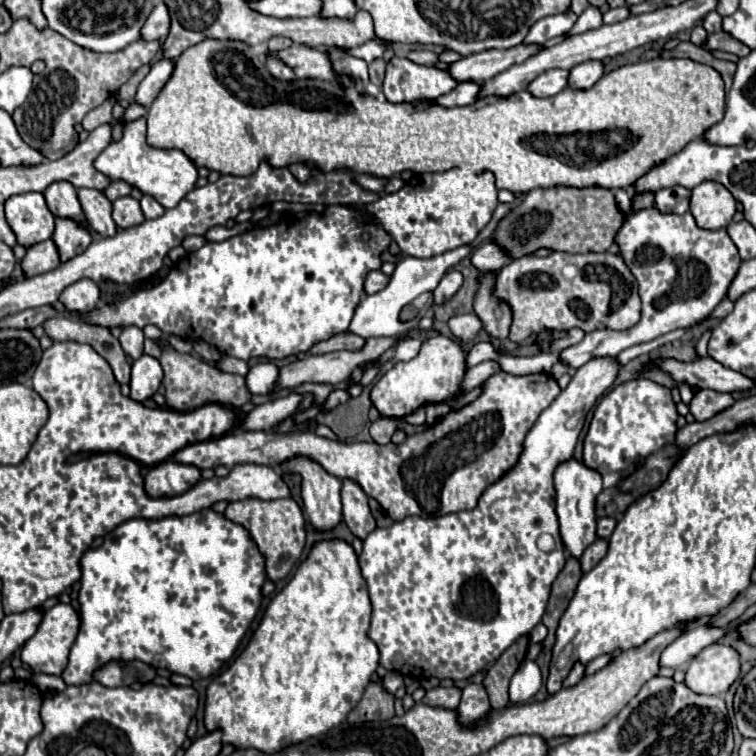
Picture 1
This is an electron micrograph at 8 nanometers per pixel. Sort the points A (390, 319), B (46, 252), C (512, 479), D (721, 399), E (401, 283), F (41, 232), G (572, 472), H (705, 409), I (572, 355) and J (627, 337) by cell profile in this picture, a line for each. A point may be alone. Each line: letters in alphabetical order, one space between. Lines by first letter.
A E
B
C
D H
F
G
I J

